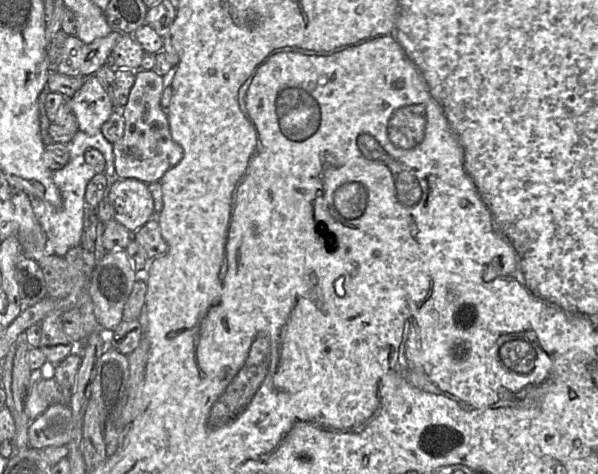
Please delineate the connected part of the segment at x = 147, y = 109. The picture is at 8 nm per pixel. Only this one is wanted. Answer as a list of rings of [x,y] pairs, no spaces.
[[[154,70],[135,71],[135,81],[128,101],[121,108],[125,123],[124,134],[113,144],[115,171],[120,179],[138,179],[146,184],[159,182],[165,172],[177,165],[183,157],[183,149],[173,140],[167,113],[160,103],[168,79]]]

